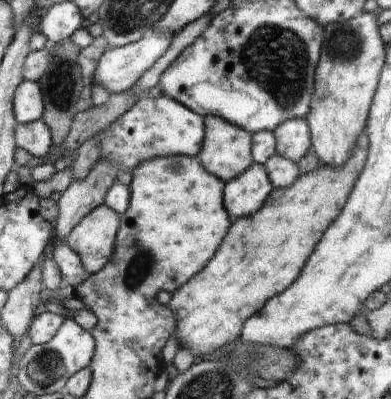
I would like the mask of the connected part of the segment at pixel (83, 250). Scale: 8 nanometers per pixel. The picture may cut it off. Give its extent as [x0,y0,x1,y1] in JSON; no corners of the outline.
[63,203,120,274]

